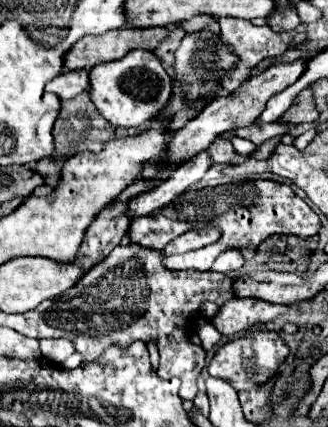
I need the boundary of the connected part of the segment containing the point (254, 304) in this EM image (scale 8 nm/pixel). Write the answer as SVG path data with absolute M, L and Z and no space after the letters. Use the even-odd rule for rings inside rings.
M233 299L219 307L209 321L213 321L213 327L221 335L231 337L237 333L245 333L253 325L267 323L273 317L283 315L285 311L287 305L273 305L259 299Z

